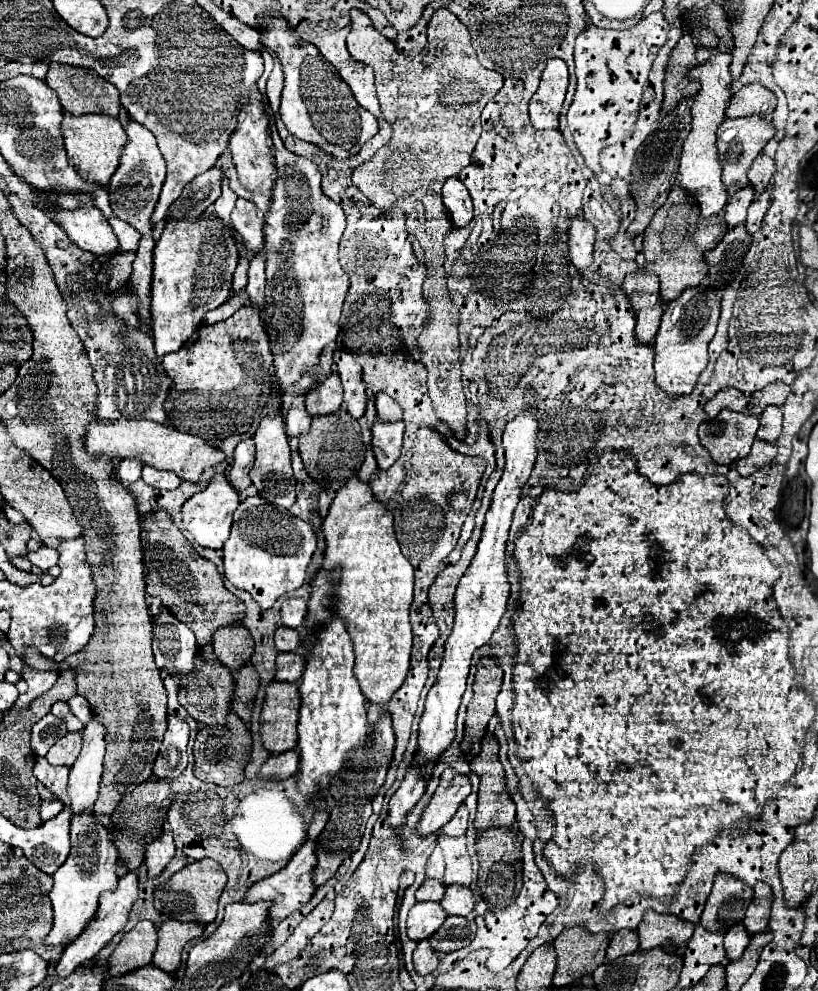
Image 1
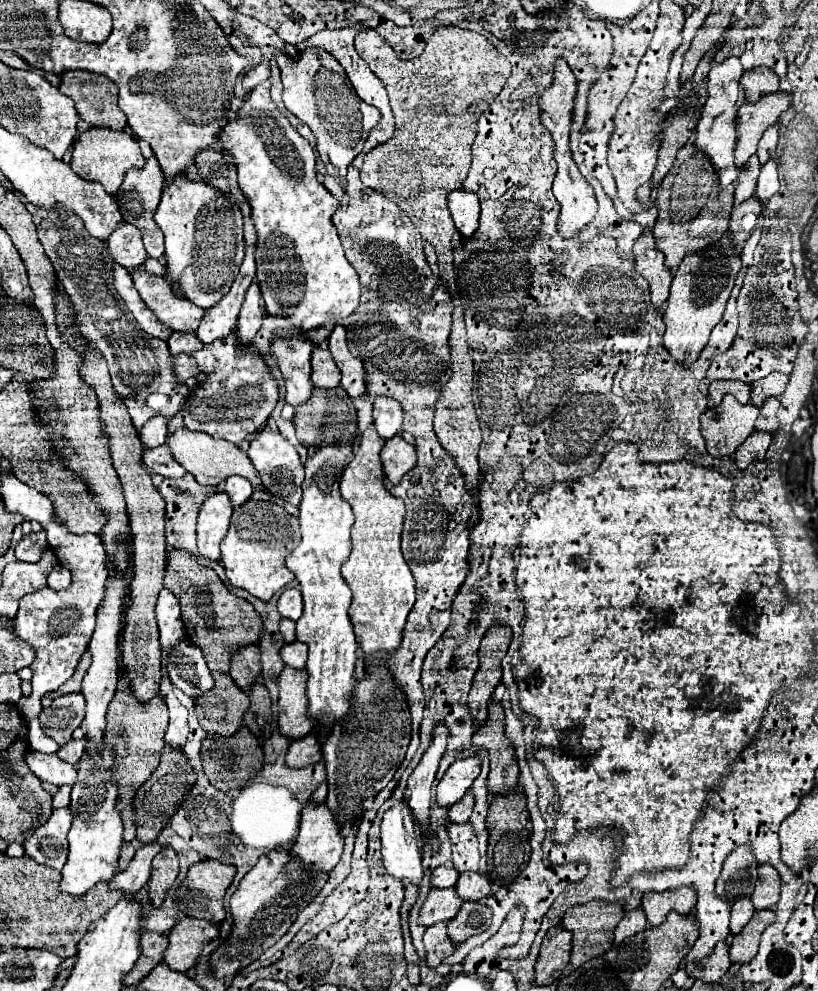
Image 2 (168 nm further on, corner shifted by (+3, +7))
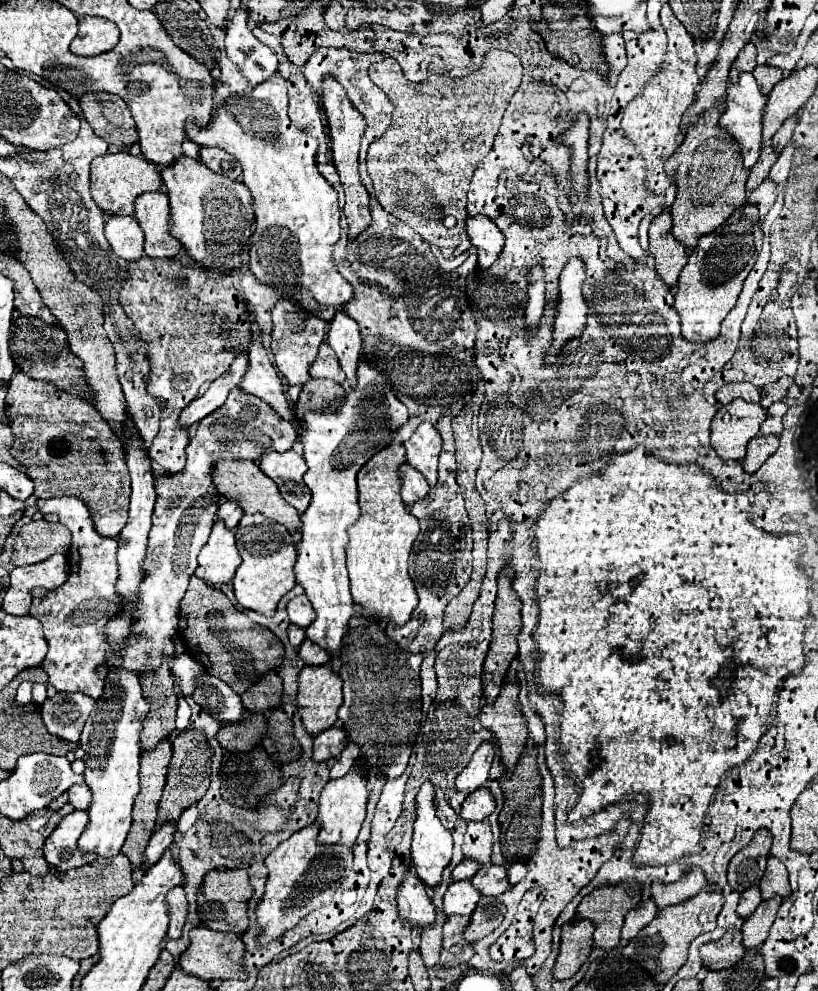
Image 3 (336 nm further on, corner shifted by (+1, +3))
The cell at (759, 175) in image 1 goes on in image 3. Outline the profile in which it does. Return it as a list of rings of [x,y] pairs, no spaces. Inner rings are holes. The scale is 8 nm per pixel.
[[[792,115],[790,119],[786,119],[784,123],[782,123],[782,127],[774,133],[774,137],[772,137],[772,147],[774,147],[774,153],[780,153],[788,143],[790,143],[790,137],[792,137],[792,131],[794,131],[794,127],[796,127],[796,115]]]

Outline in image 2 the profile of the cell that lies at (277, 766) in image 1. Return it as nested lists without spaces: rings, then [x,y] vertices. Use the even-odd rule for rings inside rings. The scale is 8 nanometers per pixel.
[[[308,733],[306,737],[292,741],[290,751],[286,755],[286,765],[288,767],[306,767],[312,763],[322,761],[322,741],[316,733]]]

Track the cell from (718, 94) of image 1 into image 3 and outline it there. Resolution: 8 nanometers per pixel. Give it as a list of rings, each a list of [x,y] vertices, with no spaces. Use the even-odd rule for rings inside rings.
[[[740,73],[736,83],[728,83],[728,95],[724,101],[724,113],[720,115],[718,127],[728,131],[730,137],[740,145],[740,153],[744,157],[744,169],[752,169],[760,155],[760,117],[764,111],[766,97],[760,93],[756,79],[750,73]]]

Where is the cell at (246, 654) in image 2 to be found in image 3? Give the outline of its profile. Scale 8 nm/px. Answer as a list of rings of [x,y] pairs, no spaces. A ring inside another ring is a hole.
[[[268,671],[266,675],[262,675],[262,679],[258,679],[242,693],[242,703],[248,711],[264,713],[272,707],[280,707],[280,695],[282,695],[280,677],[274,671]]]

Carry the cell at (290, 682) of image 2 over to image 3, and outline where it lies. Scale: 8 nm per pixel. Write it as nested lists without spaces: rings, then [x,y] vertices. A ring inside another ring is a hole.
[[[306,665],[298,673],[296,705],[306,733],[318,735],[336,723],[336,711],[342,701],[340,675],[330,667]]]

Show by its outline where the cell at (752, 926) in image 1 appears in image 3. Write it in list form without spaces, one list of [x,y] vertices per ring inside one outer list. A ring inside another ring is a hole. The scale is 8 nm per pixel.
[[[768,857],[766,873],[760,879],[760,895],[762,895],[762,899],[772,899],[774,895],[780,895],[780,897],[790,895],[786,867],[780,861],[776,861],[774,857]]]

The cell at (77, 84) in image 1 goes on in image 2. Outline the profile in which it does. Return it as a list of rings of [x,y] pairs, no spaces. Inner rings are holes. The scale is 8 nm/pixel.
[[[68,71],[62,75],[60,91],[76,103],[78,115],[90,127],[122,131],[128,125],[126,113],[118,107],[118,89],[104,75]]]

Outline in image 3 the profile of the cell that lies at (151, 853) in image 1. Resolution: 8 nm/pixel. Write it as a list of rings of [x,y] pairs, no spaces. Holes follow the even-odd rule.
[[[174,887],[172,891],[168,891],[166,895],[166,903],[168,903],[168,937],[170,939],[178,939],[186,921],[186,913],[188,913],[188,903],[184,897],[184,889],[182,887]]]

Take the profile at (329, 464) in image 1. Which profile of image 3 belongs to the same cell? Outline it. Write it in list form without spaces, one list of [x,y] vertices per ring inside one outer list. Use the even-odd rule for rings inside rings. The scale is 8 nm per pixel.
[[[310,379],[310,383],[306,383],[296,403],[296,419],[300,419],[302,423],[304,413],[308,411],[316,411],[316,413],[322,413],[326,409],[338,411],[344,405],[344,395],[346,393],[342,385],[338,383],[332,383],[328,379]]]

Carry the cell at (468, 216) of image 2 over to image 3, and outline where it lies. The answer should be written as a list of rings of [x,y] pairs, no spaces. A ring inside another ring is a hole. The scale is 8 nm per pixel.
[[[474,215],[466,219],[466,233],[470,243],[478,249],[478,263],[482,269],[488,269],[498,253],[502,251],[504,237],[498,231],[498,227],[492,223],[492,219],[484,215]]]

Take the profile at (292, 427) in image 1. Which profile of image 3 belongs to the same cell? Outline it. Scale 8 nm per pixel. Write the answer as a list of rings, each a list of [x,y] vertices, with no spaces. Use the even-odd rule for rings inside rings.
[[[288,299],[278,301],[278,305],[272,309],[272,321],[274,321],[274,329],[272,329],[272,355],[276,361],[278,371],[284,375],[286,385],[288,387],[304,387],[310,381],[310,365],[318,355],[318,347],[326,335],[326,323],[316,317],[306,313],[302,307],[290,303]]]

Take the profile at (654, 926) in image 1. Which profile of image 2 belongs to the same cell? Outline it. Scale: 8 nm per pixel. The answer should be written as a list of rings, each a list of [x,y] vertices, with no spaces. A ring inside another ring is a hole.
[[[678,887],[674,891],[662,891],[662,893],[650,891],[642,897],[642,909],[650,925],[662,923],[670,911],[688,915],[694,905],[696,905],[694,887]]]

